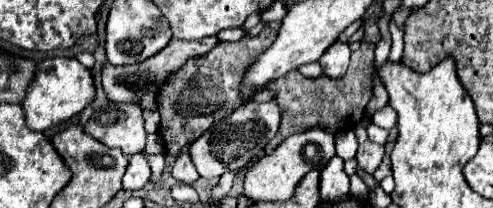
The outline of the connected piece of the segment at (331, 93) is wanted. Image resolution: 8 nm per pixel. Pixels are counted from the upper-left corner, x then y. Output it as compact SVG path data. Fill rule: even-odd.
M361 42L361 48L351 54L347 76L341 80L329 80L329 78L307 80L297 70L291 70L287 76L271 80L271 84L267 84L265 88L275 92L275 102L281 108L281 126L277 136L265 146L265 154L271 154L289 134L305 132L307 128L319 124L319 120L331 120L331 114L335 116L335 108L343 112L343 120L351 120L351 112L357 112L357 124L359 124L369 100L373 98L373 70L375 70L373 52L375 52L375 44Z

